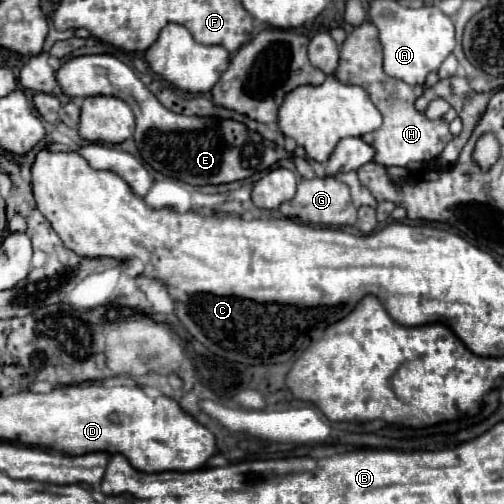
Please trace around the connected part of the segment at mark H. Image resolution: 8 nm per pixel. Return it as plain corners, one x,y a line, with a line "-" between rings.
364,22
354,28
354,32
340,46
340,64
336,68
336,76
346,80
348,84
362,86
376,108
382,114
382,126
368,136
362,136
364,142
372,144
376,156
374,162
382,166
406,166
410,162
428,162
436,158
444,146
452,140
448,124
444,120
428,120
422,112
414,108
416,98
424,92
422,86
410,86
398,78
390,78
382,70
382,48
378,30
374,24

